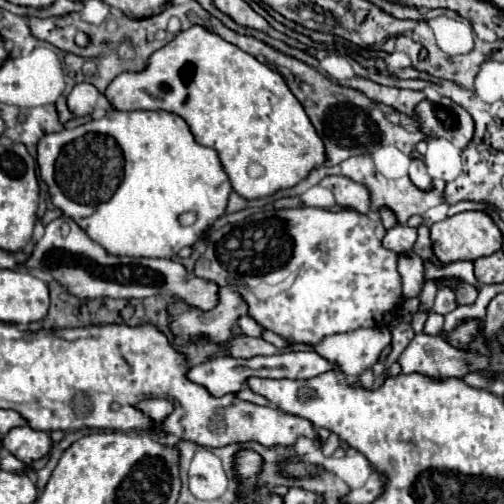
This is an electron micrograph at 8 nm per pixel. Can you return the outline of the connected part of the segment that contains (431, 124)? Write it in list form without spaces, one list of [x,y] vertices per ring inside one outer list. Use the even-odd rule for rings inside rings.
[[[440,98],[438,102],[422,100],[416,108],[416,122],[426,136],[446,138],[456,148],[466,148],[474,134],[472,116],[450,98]]]

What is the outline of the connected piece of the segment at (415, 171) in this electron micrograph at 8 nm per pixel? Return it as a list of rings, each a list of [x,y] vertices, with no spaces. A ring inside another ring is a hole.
[[[412,158],[410,162],[410,180],[420,188],[420,190],[428,190],[430,188],[430,176],[426,172],[426,164],[422,162],[422,158]]]

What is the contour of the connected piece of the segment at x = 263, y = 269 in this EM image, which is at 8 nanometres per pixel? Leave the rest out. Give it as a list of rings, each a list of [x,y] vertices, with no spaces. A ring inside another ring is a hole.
[[[288,208],[288,210],[268,210],[268,212],[252,212],[238,222],[230,222],[220,230],[212,232],[206,252],[196,260],[192,274],[202,280],[216,282],[224,286],[226,282],[234,282],[234,278],[242,278],[242,274],[268,274],[278,268],[284,268],[288,262],[302,262],[300,270],[294,278],[294,284],[268,298],[260,300],[256,296],[244,296],[250,306],[250,316],[266,326],[268,330],[286,336],[290,342],[306,342],[316,344],[328,334],[352,332],[358,328],[368,328],[374,324],[382,324],[384,314],[392,312],[402,304],[402,280],[396,270],[396,254],[382,246],[386,230],[382,226],[380,216],[360,214],[354,210],[330,212],[322,208]]]

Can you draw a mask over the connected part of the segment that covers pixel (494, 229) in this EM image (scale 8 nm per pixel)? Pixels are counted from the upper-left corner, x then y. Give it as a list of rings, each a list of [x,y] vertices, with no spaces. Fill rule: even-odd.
[[[460,212],[442,222],[430,226],[430,240],[434,256],[442,264],[458,262],[458,260],[476,260],[482,256],[490,256],[502,248],[502,232],[484,212]]]

